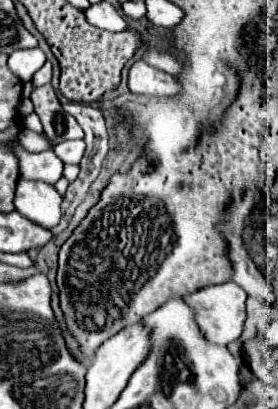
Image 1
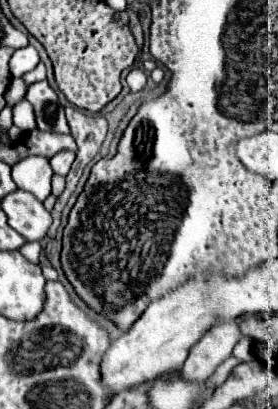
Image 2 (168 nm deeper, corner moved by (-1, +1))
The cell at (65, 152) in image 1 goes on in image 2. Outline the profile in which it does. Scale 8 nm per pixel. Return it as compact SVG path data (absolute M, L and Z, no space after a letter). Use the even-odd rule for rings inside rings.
M61 152L61 154L57 154L55 158L51 158L51 168L53 168L55 174L67 176L67 172L71 170L73 160L75 160L75 154L71 154L71 152Z

